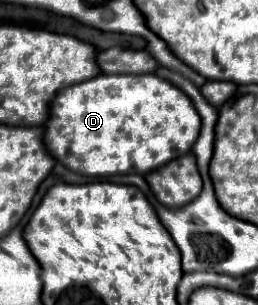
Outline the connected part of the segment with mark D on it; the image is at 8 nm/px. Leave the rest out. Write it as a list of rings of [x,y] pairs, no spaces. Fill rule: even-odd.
[[[98,75],[90,81],[70,85],[64,93],[58,93],[50,105],[50,119],[46,123],[44,143],[48,151],[68,169],[82,175],[108,177],[118,173],[146,175],[176,157],[190,153],[200,135],[200,115],[192,101],[170,81],[158,75]]]

